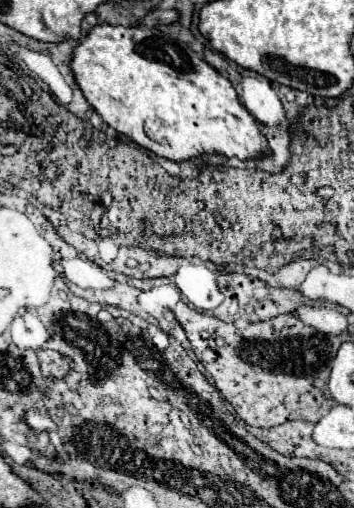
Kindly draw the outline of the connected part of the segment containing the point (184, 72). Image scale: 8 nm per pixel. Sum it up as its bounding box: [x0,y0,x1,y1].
[72,25,270,163]

